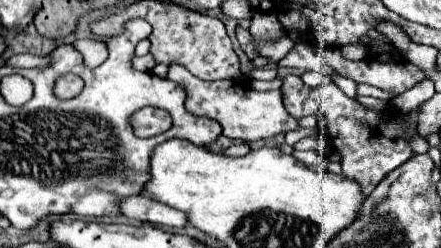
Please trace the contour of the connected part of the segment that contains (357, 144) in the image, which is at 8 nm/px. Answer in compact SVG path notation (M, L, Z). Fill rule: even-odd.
M286 75L284 77L282 91L284 91L284 107L294 117L314 115L314 111L324 111L326 127L328 127L328 131L334 131L332 143L334 143L336 153L340 155L342 173L348 179L356 179L356 183L362 185L364 195L370 195L376 189L376 185L390 171L394 171L396 167L400 167L404 161L408 161L414 155L414 151L412 151L412 147L408 143L408 135L412 135L416 131L420 107L412 109L406 115L388 117L382 111L364 107L356 99L346 97L334 83L326 83L322 87L310 89L296 75ZM400 119L406 121L404 129L398 125Z

